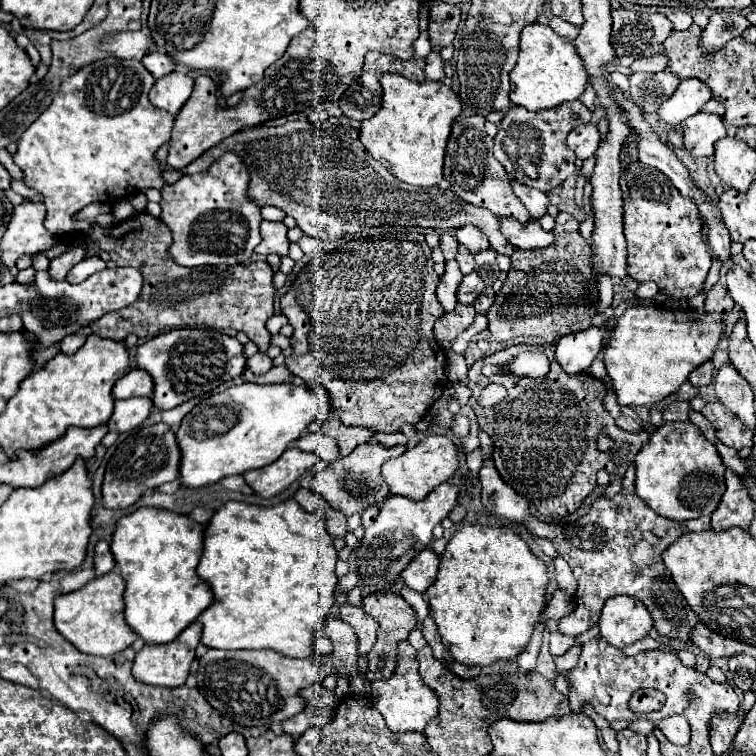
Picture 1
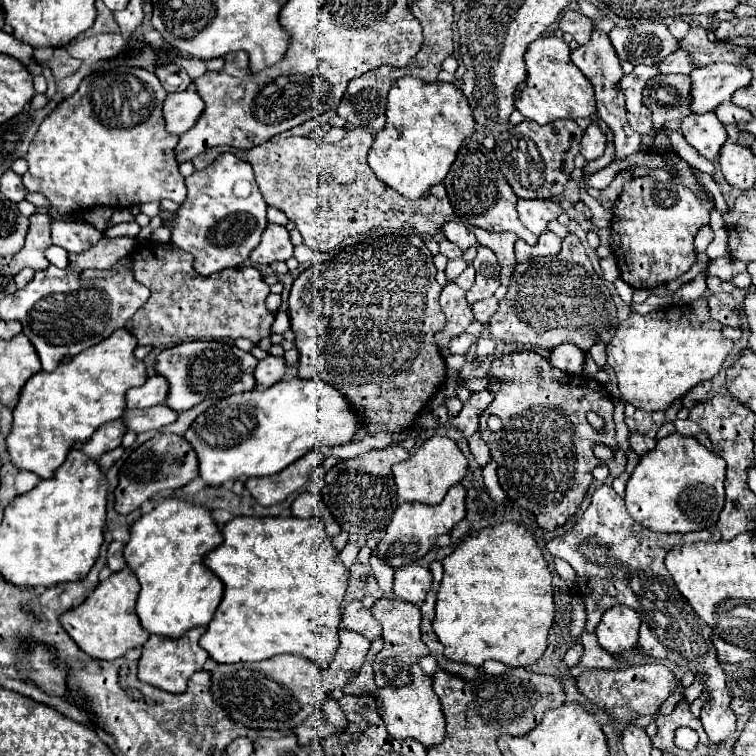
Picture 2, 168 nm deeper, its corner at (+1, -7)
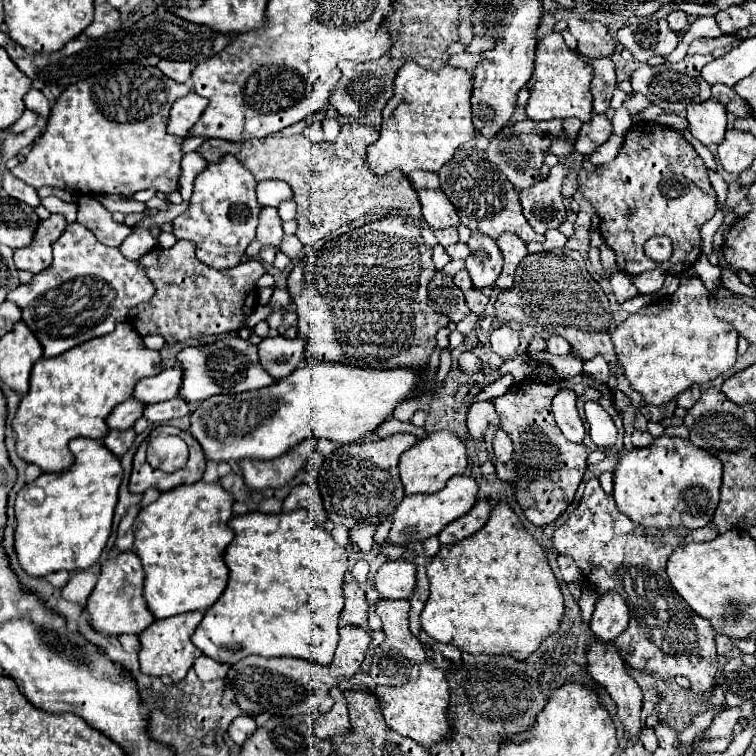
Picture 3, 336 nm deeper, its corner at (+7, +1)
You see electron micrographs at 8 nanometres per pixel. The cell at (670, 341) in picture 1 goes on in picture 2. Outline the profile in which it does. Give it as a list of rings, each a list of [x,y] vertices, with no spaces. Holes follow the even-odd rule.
[[[706,295],[688,305],[666,307],[646,315],[630,313],[606,347],[608,365],[616,373],[622,399],[648,413],[662,411],[674,399],[686,395],[690,387],[712,379],[734,347],[730,339],[722,337],[720,327],[708,315]]]

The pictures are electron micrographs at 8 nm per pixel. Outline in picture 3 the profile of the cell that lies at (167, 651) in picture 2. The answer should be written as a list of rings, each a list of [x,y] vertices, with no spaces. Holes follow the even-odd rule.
[[[194,611],[194,613],[184,613],[184,615],[174,615],[168,619],[156,619],[148,629],[144,629],[138,637],[140,637],[140,669],[144,669],[148,675],[154,677],[164,677],[170,675],[172,681],[180,681],[186,677],[188,669],[194,665],[194,661],[202,655],[202,651],[190,641],[190,635],[194,633],[196,625],[202,621],[202,613]]]

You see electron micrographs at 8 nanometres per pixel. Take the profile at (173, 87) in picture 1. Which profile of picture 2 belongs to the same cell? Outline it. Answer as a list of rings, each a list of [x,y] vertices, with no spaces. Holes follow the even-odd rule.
[[[192,87],[180,93],[168,93],[164,99],[164,107],[162,107],[166,129],[172,135],[186,133],[196,123],[202,109],[204,109],[204,101]]]

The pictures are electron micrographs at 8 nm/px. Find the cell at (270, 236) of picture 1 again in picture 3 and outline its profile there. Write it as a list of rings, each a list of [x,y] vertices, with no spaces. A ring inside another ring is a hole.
[[[262,207],[262,211],[260,211],[260,225],[256,229],[256,239],[262,245],[278,247],[282,237],[284,237],[284,231],[282,231],[282,219],[278,215],[278,209]]]

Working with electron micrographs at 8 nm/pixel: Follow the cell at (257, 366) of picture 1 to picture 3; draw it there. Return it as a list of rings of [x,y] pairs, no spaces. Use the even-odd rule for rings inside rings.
[[[282,335],[266,337],[258,345],[258,351],[264,371],[276,379],[282,379],[302,367],[302,359],[306,357],[306,339],[302,335],[294,339]]]

